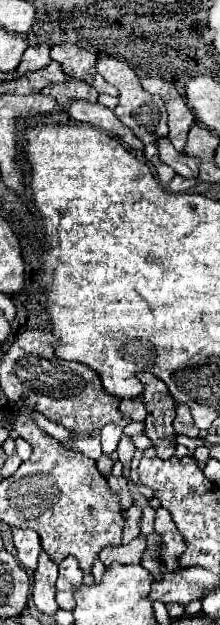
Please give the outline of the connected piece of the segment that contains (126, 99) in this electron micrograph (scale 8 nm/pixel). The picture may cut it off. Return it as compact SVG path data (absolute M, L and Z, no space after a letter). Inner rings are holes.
M101 56L101 58L97 60L97 72L99 72L109 84L113 84L113 86L119 90L119 104L117 104L117 108L115 108L113 112L115 112L115 116L117 116L125 126L129 126L129 128L133 130L133 134L145 144L145 150L143 150L143 152L145 152L145 158L157 168L157 174L159 174L161 184L167 186L167 184L173 180L175 172L173 172L169 166L159 164L159 160L157 160L157 148L155 148L155 140L157 140L159 136L167 136L167 112L165 112L163 100L161 100L159 96L149 94L149 92L145 92L145 90L141 88L139 80L137 80L137 74L129 68L127 62L121 62L121 60L111 58L111 56Z

